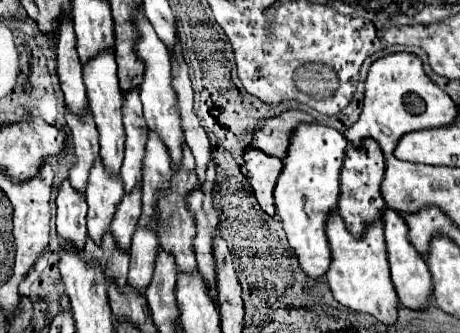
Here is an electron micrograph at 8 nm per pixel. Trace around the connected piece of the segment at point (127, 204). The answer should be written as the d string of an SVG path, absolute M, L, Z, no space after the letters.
M136 189L130 195L124 195L112 221L112 237L124 253L130 253L130 235L134 235L134 227L140 219L140 213L142 213L142 193Z

